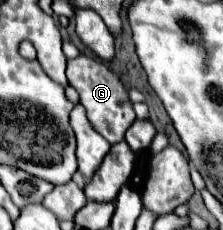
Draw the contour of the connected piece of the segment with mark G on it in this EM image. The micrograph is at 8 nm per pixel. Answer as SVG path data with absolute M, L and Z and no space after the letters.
M82 54L74 60L68 60L66 78L68 78L68 84L80 94L80 104L86 108L88 120L94 126L94 130L100 132L110 144L124 140L124 132L136 120L136 114L132 110L128 90L122 84L120 76L110 66L106 66L104 62L98 62L94 58L88 58Z

